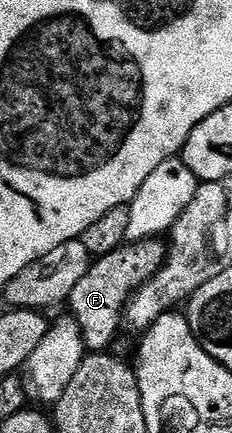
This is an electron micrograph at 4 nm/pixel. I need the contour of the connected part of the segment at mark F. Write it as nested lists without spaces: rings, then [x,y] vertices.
[[[155,238],[134,241],[100,256],[92,261],[84,277],[73,286],[67,307],[81,332],[86,351],[99,354],[108,349],[106,347],[112,342],[119,324],[121,328],[120,316],[126,303],[140,286],[160,271],[166,261],[166,249],[159,243]]]

